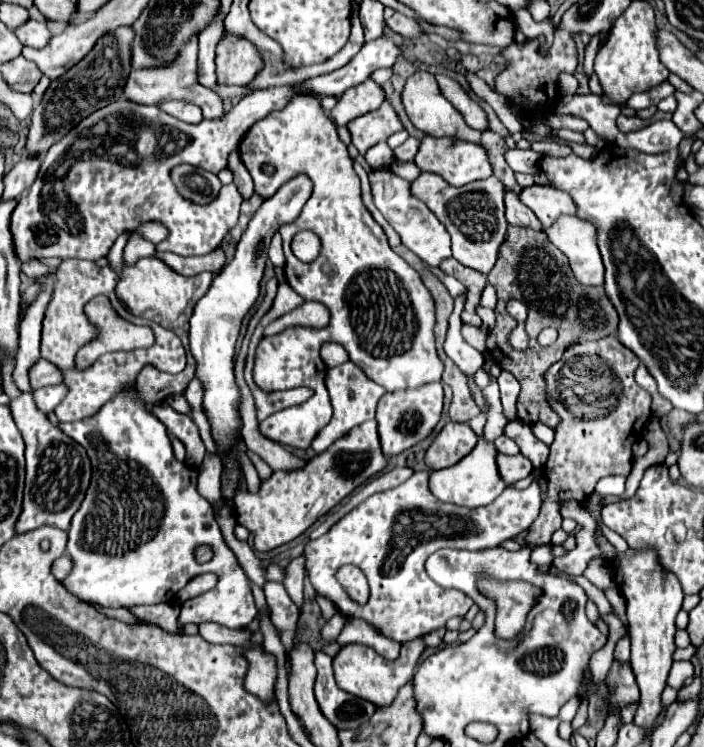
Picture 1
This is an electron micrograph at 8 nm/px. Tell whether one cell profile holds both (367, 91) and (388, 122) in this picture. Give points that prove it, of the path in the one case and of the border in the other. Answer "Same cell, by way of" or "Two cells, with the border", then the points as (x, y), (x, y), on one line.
Two cells, with the border (346, 127), (352, 120), (354, 120), (354, 118), (358, 118), (358, 116), (363, 116), (368, 112), (373, 112), (374, 110), (377, 110), (385, 101)

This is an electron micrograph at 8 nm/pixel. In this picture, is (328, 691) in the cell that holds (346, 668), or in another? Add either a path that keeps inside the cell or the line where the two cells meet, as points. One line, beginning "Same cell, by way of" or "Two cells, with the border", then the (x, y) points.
Two cells, with the border (332, 658), (336, 684), (344, 692), (349, 692), (379, 707)

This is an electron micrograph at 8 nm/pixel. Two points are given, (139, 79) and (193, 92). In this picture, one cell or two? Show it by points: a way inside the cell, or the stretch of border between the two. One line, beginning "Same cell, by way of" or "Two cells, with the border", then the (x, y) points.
Same cell, by way of (170, 83), (188, 93)

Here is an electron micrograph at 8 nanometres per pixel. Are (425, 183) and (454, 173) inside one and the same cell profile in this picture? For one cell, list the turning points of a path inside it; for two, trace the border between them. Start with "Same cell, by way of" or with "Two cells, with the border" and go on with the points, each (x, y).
Two cells, with the border (421, 173), (438, 174), (447, 183), (450, 183), (450, 186), (455, 187), (460, 187), (476, 180), (483, 180), (493, 175)

